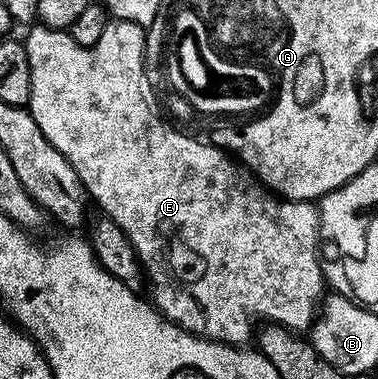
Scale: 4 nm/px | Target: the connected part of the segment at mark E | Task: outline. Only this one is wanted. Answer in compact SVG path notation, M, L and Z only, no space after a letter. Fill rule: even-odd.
M110 21L103 29L103 37L93 47L79 45L65 29L54 29L36 25L23 35L27 49L27 61L31 69L31 97L27 108L35 121L56 151L75 169L81 186L90 200L92 198L102 207L104 214L113 219L115 225L128 237L130 245L141 263L141 269L148 282L153 282L157 292L151 296L151 302L166 319L179 324L184 331L219 343L245 345L254 338L257 319L269 323L278 323L288 327L294 333L305 333L312 328L313 320L319 310L319 304L326 294L325 275L321 272L323 259L317 256L317 235L319 239L319 211L312 202L294 201L278 197L266 189L244 166L238 165L220 146L212 147L209 143L200 143L173 127L168 127L163 120L157 119L157 111L149 104L145 96L145 35L143 27L137 23Z

